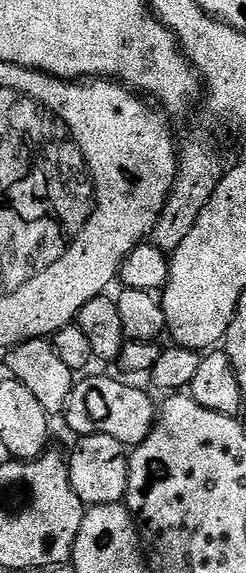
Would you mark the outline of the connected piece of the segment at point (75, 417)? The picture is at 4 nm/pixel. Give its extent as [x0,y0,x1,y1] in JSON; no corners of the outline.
[63,376,155,446]

